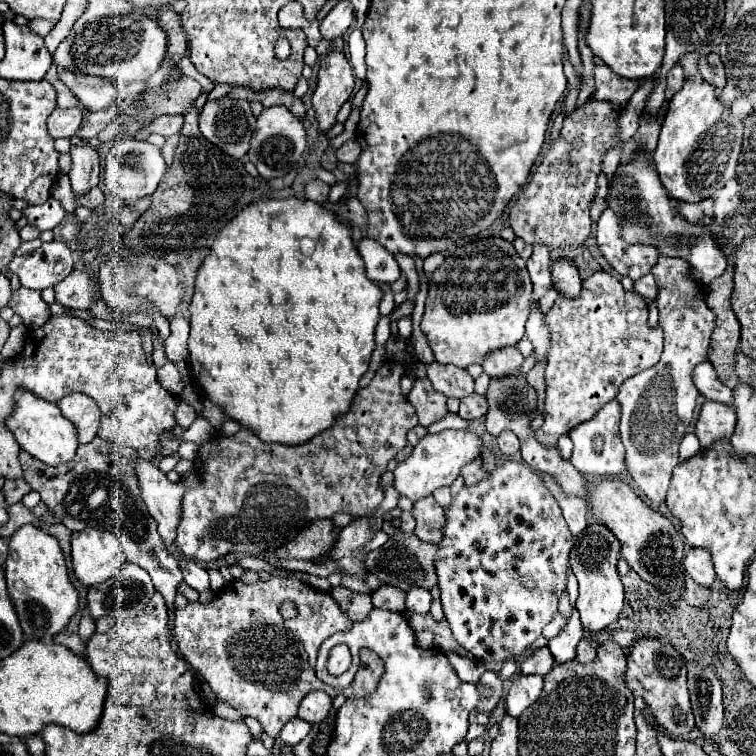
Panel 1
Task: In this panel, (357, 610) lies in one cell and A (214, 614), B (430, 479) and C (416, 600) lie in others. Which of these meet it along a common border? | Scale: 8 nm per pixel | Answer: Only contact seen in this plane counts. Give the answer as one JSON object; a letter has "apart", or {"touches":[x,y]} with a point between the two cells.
{"A":{"touches":[340,608]},"B":"apart","C":"apart"}

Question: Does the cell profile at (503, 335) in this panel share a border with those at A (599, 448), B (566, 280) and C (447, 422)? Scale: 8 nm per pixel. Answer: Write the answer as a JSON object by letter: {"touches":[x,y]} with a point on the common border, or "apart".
{"A":"apart","B":"apart","C":"apart"}

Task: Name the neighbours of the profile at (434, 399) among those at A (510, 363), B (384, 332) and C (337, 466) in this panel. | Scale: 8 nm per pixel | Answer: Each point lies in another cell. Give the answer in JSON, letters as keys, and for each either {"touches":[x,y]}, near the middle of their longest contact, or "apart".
{"A":"apart","B":"apart","C":{"touches":[413,409]}}

